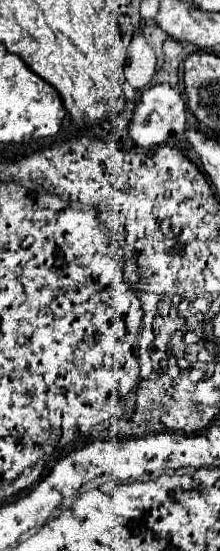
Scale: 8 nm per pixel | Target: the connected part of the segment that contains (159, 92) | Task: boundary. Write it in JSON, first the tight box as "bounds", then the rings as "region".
{"bounds":[128,83,186,151],"region":[[[158,83],[138,95],[132,119],[128,123],[128,135],[136,141],[136,145],[142,145],[144,149],[152,151],[154,145],[170,143],[172,139],[182,139],[184,131],[186,131],[186,109],[180,93],[174,87]]]}

